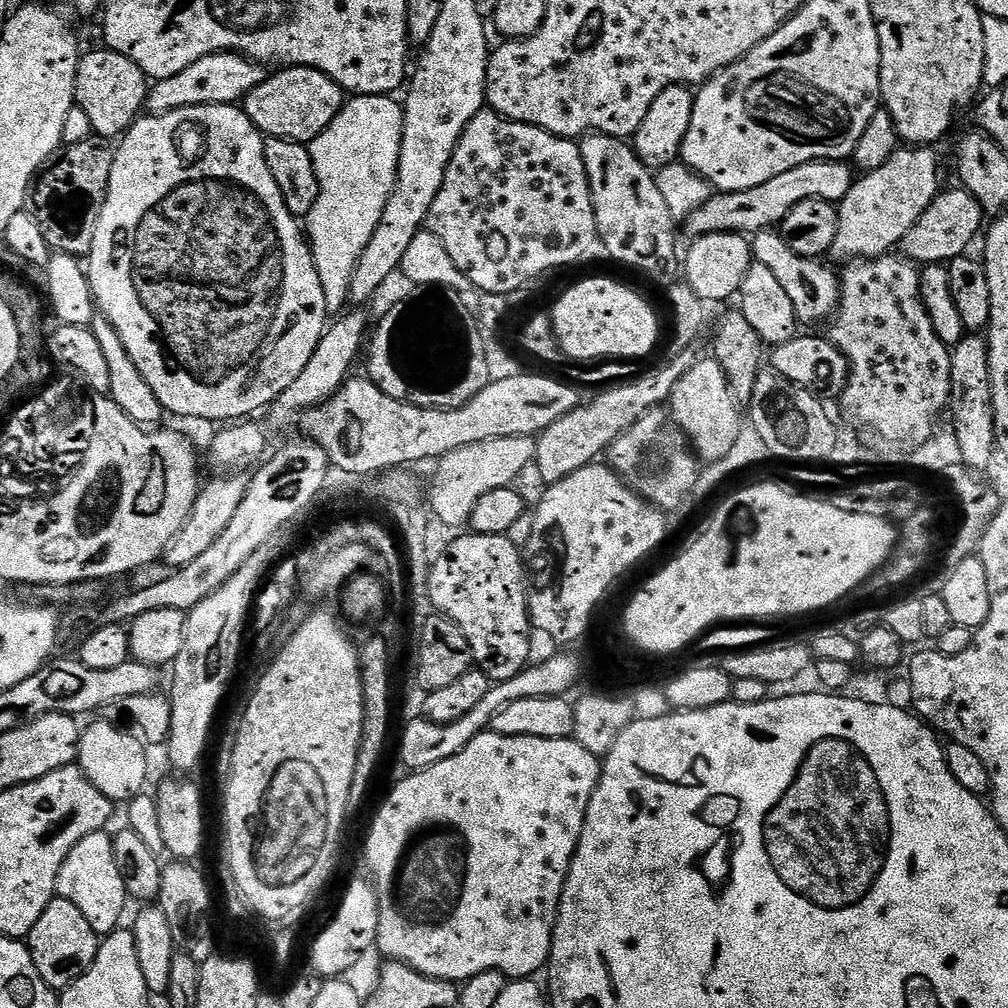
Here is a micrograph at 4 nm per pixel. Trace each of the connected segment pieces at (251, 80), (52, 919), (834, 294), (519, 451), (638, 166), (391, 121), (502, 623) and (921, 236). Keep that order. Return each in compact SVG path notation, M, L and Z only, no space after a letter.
M215 52L206 58L198 58L198 62L186 66L182 74L174 74L174 78L155 81L148 93L146 108L149 113L159 114L203 104L239 105L254 86L262 83L265 75L265 65L249 60L239 52Z
M56 896L46 910L42 910L42 918L34 922L34 930L30 930L26 943L38 974L42 974L44 981L54 990L63 990L90 970L94 958L98 958L101 939L74 902Z
M776 230L755 233L751 237L750 243L755 263L770 266L770 271L774 273L774 278L778 278L782 290L786 290L790 302L794 302L796 319L801 325L816 324L819 320L826 319L825 321L827 321L829 318L835 317L836 309L840 307L841 277L837 273L835 276L824 265L823 259L811 260L794 254L794 250L784 240L783 235Z
M507 436L497 440L462 446L439 461L436 482L432 486L430 508L435 519L444 524L467 525L478 498L490 490L509 487L533 463L536 441L530 436Z
M590 132L587 136L583 137L579 141L580 153L582 154L582 162L586 162L586 170L588 171L588 177L590 178L590 190L592 191L592 197L594 198L594 214L596 215L596 234L599 243L604 244L604 248L617 260L620 264L629 264L632 268L637 268L640 272L645 272L648 276L668 276L672 271L677 271L678 268L678 256L676 260L676 228L678 228L678 222L670 214L670 206L666 206L666 198L662 198L662 190L658 190L656 185L655 175L642 163L636 156L636 149L627 139L618 136L607 136L601 132Z
M352 96L338 118L334 118L334 122L330 122L330 126L326 126L326 130L322 130L322 134L318 134L318 138L308 144L314 170L318 174L320 193L318 202L314 202L314 210L310 210L306 218L306 239L312 250L318 279L326 294L329 313L343 313L349 303L355 266L362 258L396 185L400 148L403 146L403 128L404 110L399 99L396 101L392 96Z
M467 534L468 536L460 536L457 540L452 540L444 548L444 553L440 557L438 555L431 561L431 568L429 570L429 588L430 598L433 600L435 611L439 615L445 616L453 620L455 624L462 630L462 634L466 634L466 642L470 642L470 650L472 651L472 659L475 667L481 672L487 674L488 679L495 682L498 680L505 680L506 678L514 678L521 672L522 669L528 667L530 658L530 634L533 630L532 621L529 620L529 597L530 592L524 589L524 582L526 586L526 574L524 578L524 568L526 569L526 560L522 555L521 549L517 544L510 542L507 535L491 536L490 534L482 534L481 536L475 534Z
M956 186L953 192L941 191L922 218L918 218L916 225L900 239L899 251L917 266L944 264L969 251L968 247L975 242L976 235L977 240L981 235L980 223L983 220L986 220L986 214L982 206L963 187Z

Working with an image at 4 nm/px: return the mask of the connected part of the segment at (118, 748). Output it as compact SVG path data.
M96 718L92 725L85 727L80 734L80 755L78 766L106 798L114 802L127 802L145 791L144 783L148 780L148 752L144 749L145 741L139 735L131 736L116 724Z

